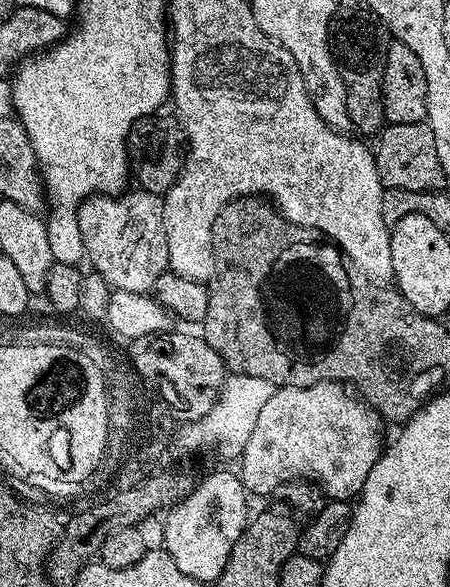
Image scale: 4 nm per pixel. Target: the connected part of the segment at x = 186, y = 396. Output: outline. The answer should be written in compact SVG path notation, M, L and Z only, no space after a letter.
M171 330L169 333L160 333L155 340L132 340L133 348L129 354L138 367L141 368L142 375L149 379L152 385L156 385L158 396L165 401L169 410L180 418L186 419L182 421L193 421L203 419L212 407L216 405L216 401L220 397L223 385L226 384L228 378L228 370L224 360L221 359L219 353L208 345L201 334L189 335L186 331Z

